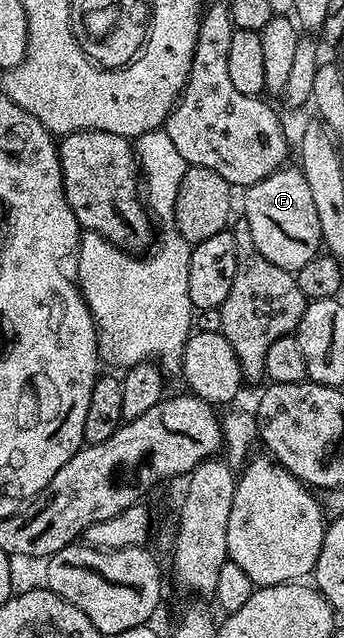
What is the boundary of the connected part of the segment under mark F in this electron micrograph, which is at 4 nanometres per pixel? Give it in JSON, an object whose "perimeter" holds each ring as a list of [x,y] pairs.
{"perimeter":[[[288,164],[275,170],[266,176],[266,180],[258,180],[258,184],[247,187],[243,194],[243,221],[250,224],[250,236],[254,236],[258,252],[262,252],[270,264],[295,272],[302,268],[302,264],[310,264],[315,254],[321,253],[318,211],[314,208],[310,187],[306,185],[306,176],[302,176],[299,165]]]}

